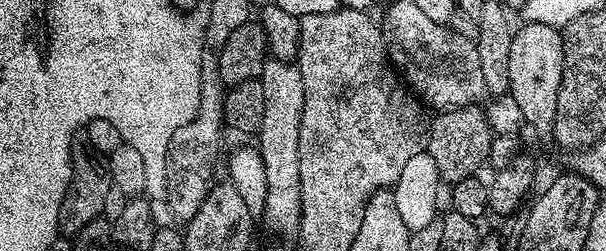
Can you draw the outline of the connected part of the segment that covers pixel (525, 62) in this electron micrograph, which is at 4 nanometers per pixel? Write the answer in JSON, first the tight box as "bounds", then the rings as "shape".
{"bounds":[508,22,564,135],"shape":[[[524,22],[513,33],[510,44],[510,84],[508,94],[518,103],[524,126],[533,126],[540,134],[551,135],[557,111],[558,90],[563,74],[564,36],[557,27],[537,22]]]}

